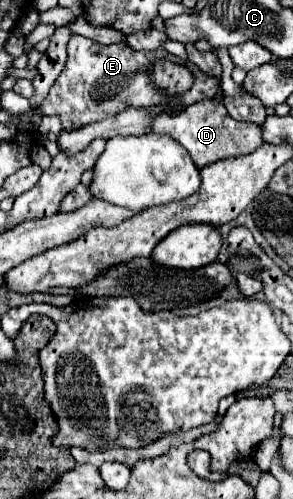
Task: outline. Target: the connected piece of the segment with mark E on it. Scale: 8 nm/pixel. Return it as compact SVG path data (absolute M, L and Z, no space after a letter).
M71 35L69 43L67 43L67 63L65 63L61 75L57 77L57 81L53 83L49 97L43 103L43 115L59 115L61 123L67 123L67 131L75 131L93 121L97 123L107 117L115 117L117 113L121 113L129 107L149 109L149 107L157 107L163 103L169 105L169 101L177 99L177 97L161 95L159 91L155 91L151 87L149 77L147 77L147 65L153 61L159 61L159 59L171 59L175 63L187 65L195 75L195 85L185 95L177 95L177 97L187 99L189 105L215 97L219 81L215 77L203 73L191 61L183 61L175 55L165 53L163 49L157 49L155 53L153 51L135 51L123 43L99 45L87 37Z

